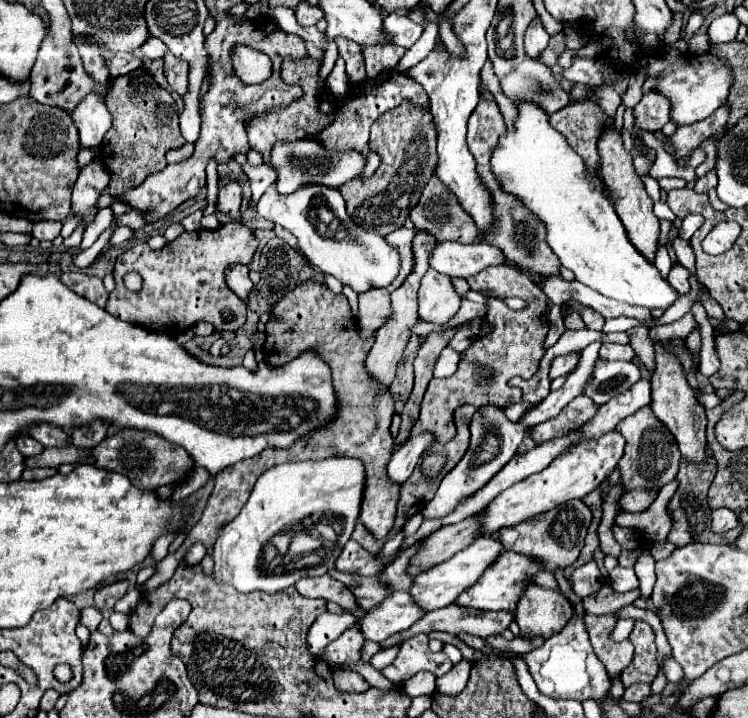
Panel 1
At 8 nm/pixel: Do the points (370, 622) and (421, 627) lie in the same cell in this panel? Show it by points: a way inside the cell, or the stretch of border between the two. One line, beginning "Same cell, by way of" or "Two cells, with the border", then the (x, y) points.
Two cells, with the border (380, 643), (385, 642), (394, 634), (407, 630), (419, 621), (420, 618), (423, 618), (425, 613)

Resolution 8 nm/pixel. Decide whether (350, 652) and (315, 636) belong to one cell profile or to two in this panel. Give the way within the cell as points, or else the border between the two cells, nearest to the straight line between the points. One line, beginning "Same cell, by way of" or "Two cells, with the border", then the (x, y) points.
Two cells, with the border (323, 660), (326, 646), (336, 640), (336, 638), (339, 638), (343, 631), (355, 625)

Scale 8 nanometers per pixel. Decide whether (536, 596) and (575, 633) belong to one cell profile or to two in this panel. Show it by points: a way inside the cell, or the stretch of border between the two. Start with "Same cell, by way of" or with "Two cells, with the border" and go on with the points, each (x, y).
Two cells, with the border (545, 639), (551, 638), (562, 630), (567, 624), (567, 619), (570, 619), (573, 614), (572, 604), (560, 592)

